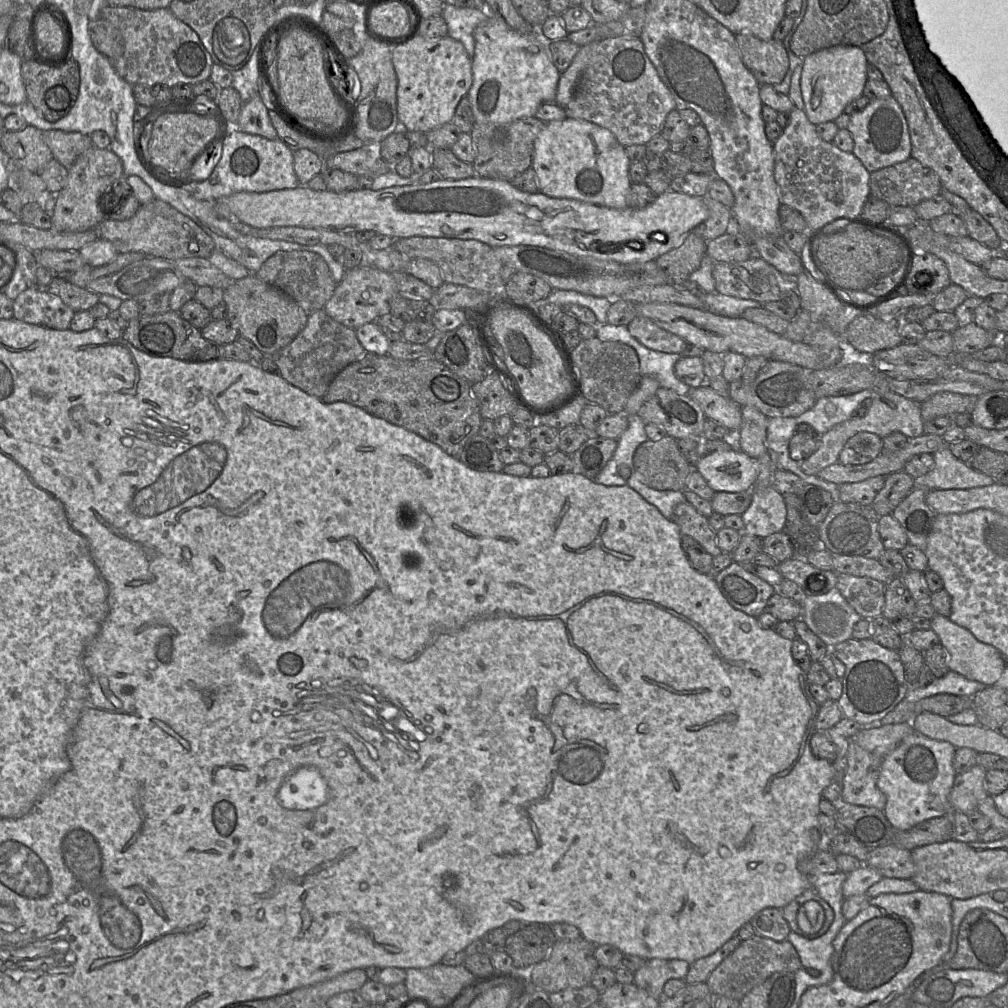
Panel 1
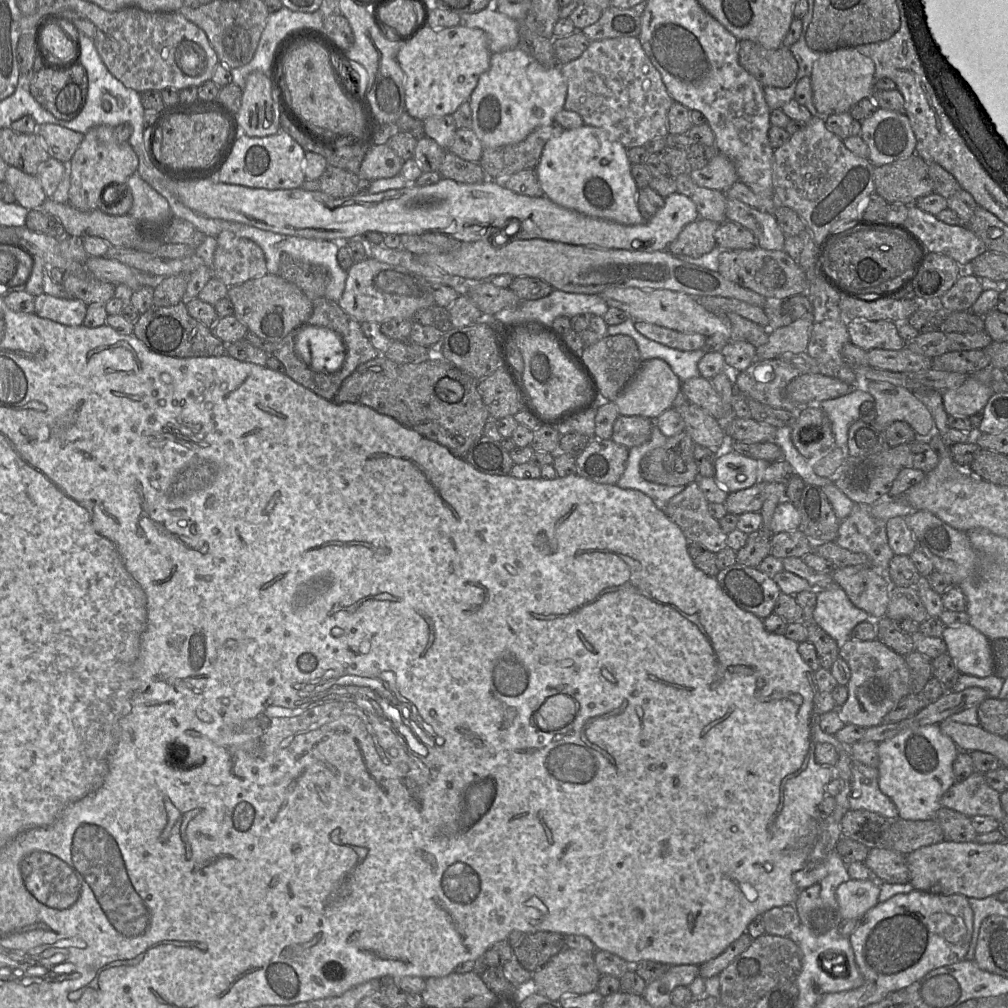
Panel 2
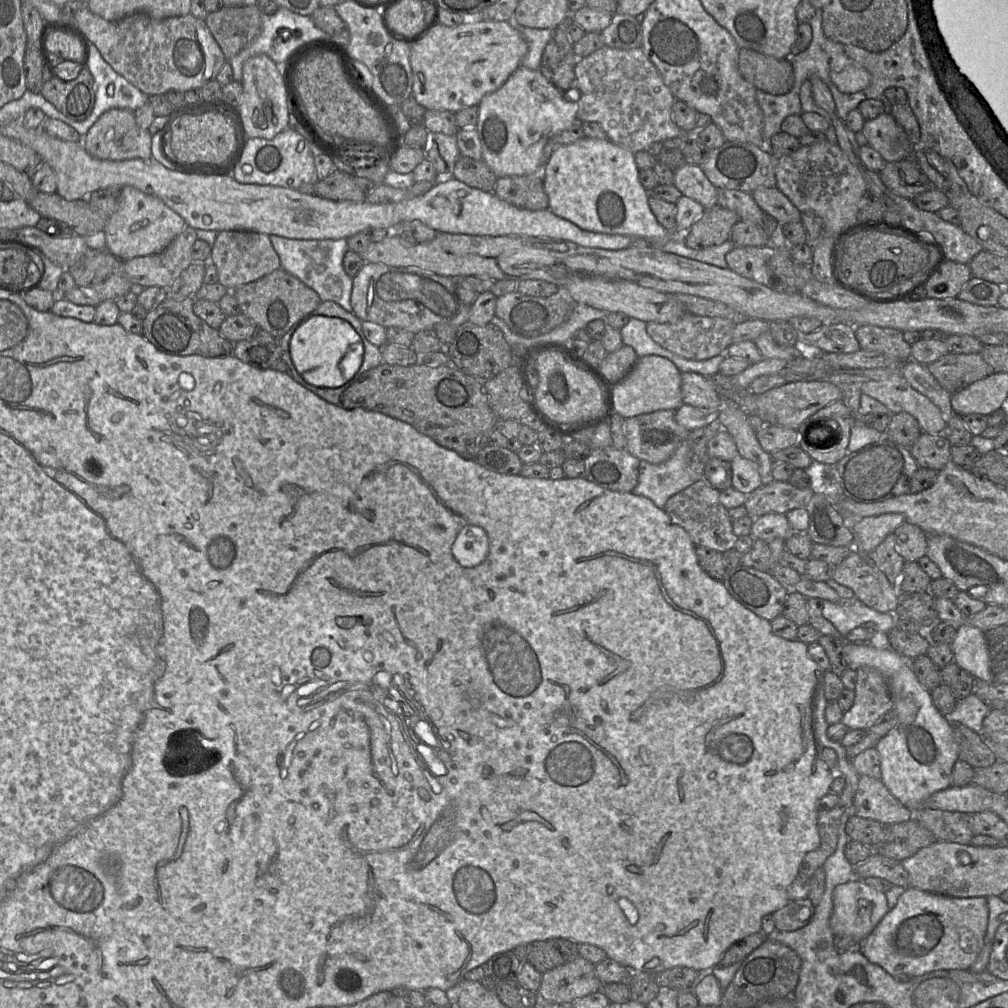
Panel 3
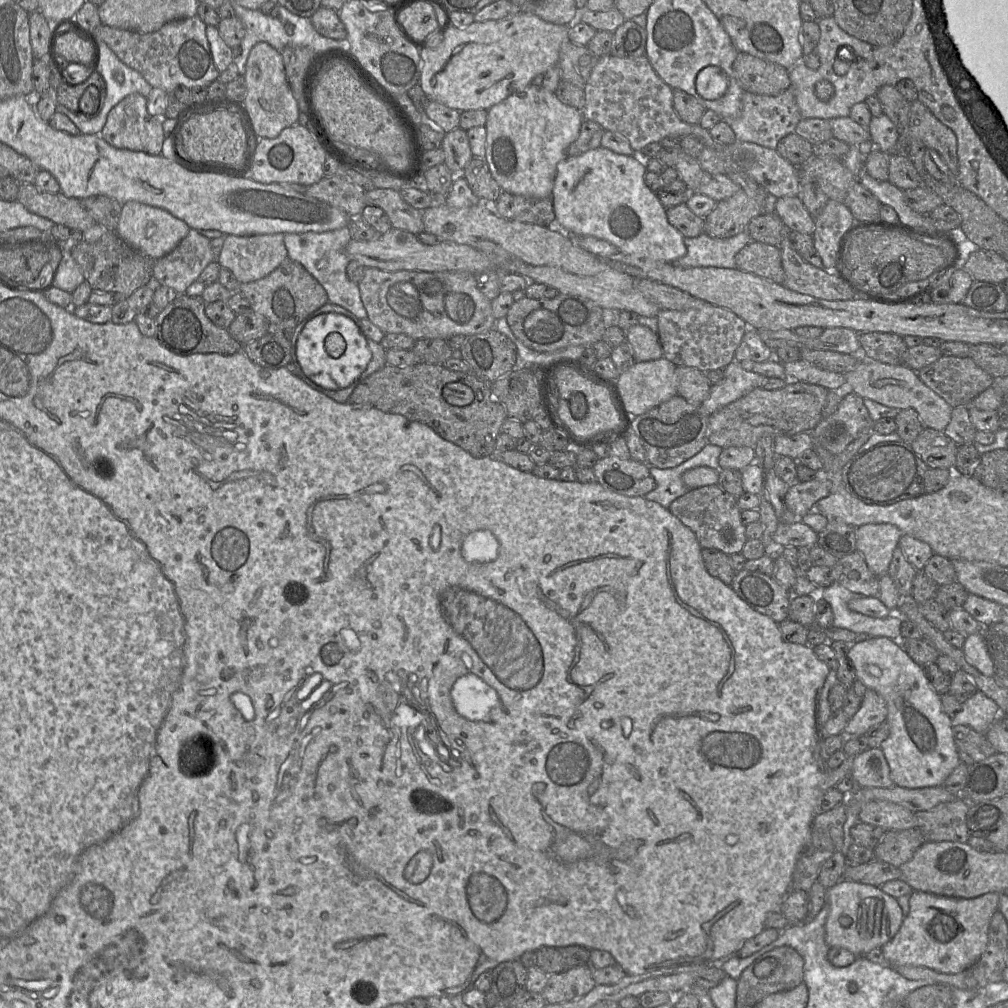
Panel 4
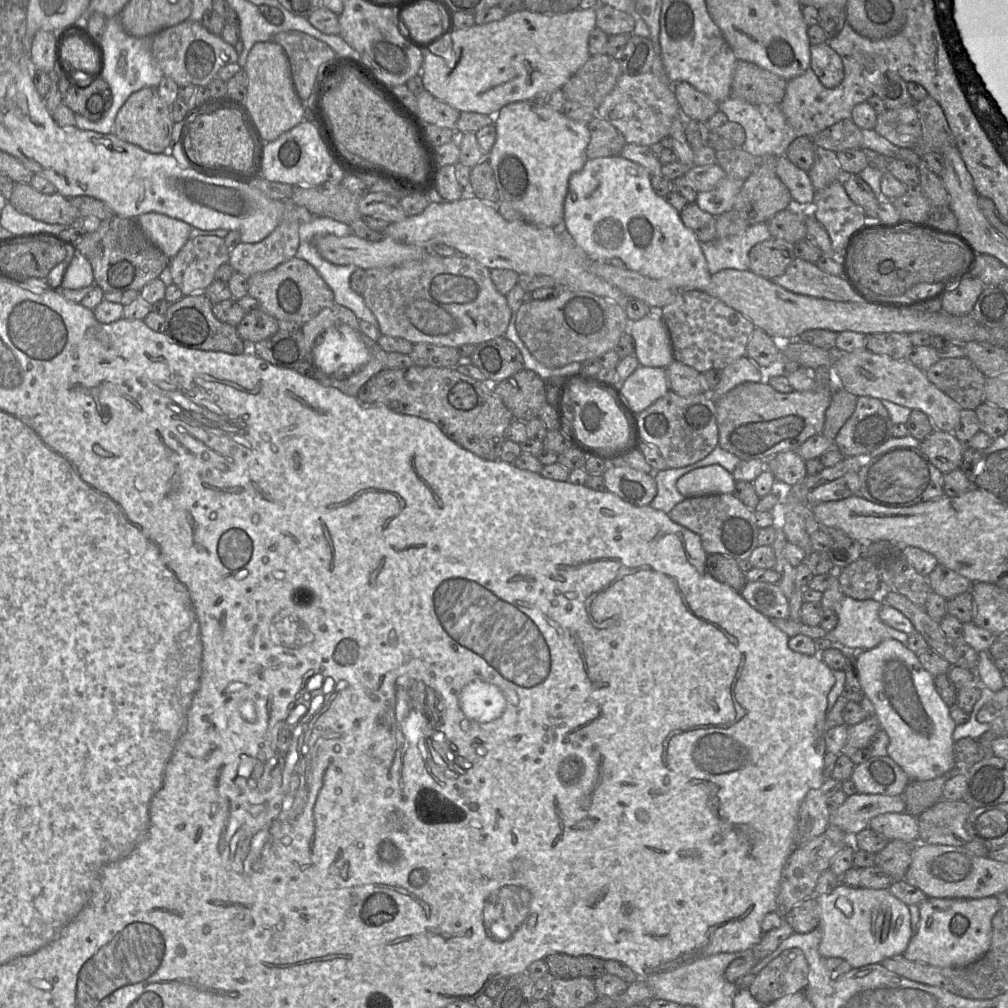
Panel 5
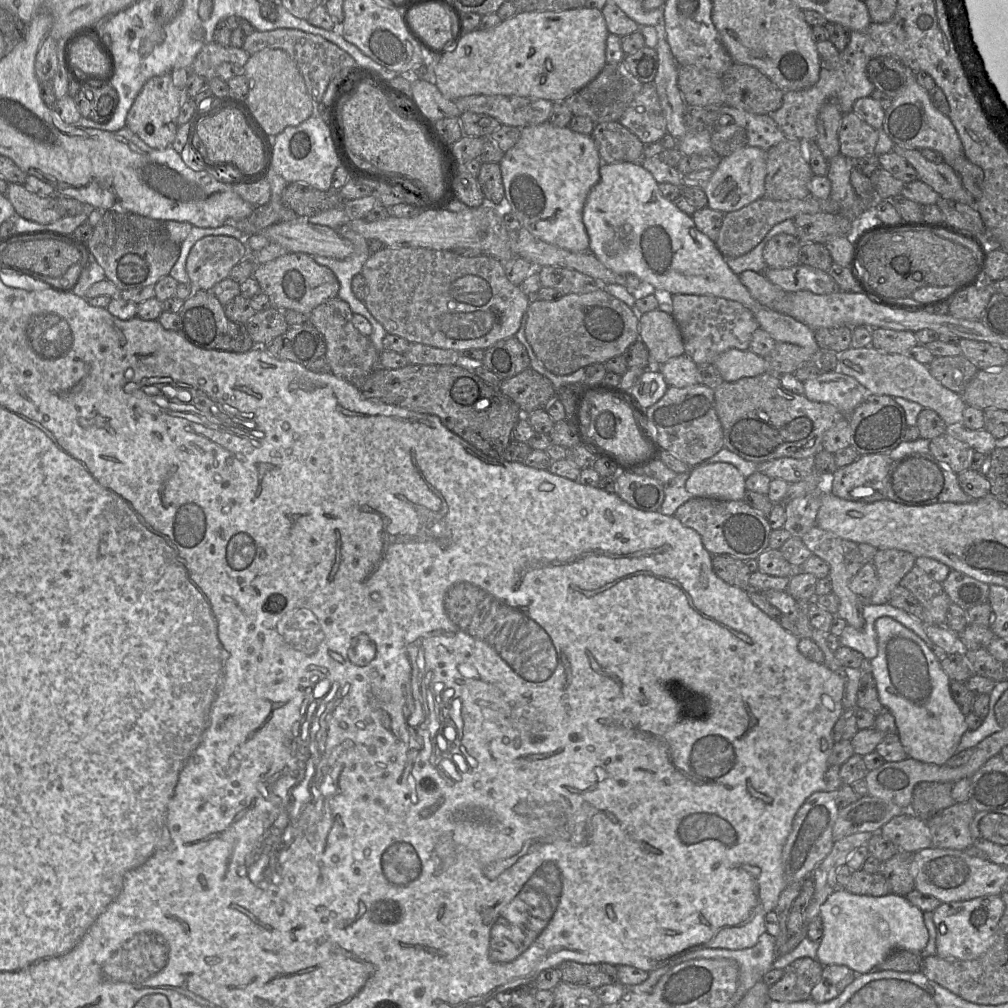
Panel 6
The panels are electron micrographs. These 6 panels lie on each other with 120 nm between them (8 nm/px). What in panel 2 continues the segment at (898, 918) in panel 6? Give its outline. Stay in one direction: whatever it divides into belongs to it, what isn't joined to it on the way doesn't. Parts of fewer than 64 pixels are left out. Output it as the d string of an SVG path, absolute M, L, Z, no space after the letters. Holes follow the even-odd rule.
M850 879L840 884L836 891L842 919L862 919L879 903L880 884L868 880Z

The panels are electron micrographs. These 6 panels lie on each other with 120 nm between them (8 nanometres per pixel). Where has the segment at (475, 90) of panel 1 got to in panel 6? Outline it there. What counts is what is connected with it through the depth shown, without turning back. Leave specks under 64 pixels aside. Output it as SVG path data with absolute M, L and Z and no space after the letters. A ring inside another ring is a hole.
M548 121L521 128L517 143L504 153L499 162L502 182L511 212L518 218L521 228L537 239L571 252L590 252L589 236L582 214L587 196L599 181L601 158L591 135L577 133L568 127L556 127Z

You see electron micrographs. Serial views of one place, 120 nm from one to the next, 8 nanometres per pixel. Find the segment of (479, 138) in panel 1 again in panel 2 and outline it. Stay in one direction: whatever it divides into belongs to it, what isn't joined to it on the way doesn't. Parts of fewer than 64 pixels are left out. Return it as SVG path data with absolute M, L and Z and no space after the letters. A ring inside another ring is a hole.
M553 122L533 130L522 141L497 148L483 148L479 164L487 178L495 179L523 169L535 169L546 142L559 136L564 128Z

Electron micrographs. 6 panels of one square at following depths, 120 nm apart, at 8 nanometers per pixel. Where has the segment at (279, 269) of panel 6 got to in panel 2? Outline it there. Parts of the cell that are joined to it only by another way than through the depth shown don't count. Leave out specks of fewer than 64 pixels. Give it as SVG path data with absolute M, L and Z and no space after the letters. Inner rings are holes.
M276 274L229 287L228 298L233 303L234 316L268 345L277 345L289 333L306 324L313 312L313 301L295 284Z

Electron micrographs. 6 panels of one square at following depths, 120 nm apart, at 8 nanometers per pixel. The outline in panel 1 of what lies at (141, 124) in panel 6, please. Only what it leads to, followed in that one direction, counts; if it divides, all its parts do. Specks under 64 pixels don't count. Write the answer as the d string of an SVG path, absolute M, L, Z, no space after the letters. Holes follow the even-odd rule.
M91 147L81 154L69 169L66 186L57 194L52 212L52 230L58 232L84 232L94 229L105 213L102 210L102 197L110 192L113 183L124 175L121 159L109 148Z

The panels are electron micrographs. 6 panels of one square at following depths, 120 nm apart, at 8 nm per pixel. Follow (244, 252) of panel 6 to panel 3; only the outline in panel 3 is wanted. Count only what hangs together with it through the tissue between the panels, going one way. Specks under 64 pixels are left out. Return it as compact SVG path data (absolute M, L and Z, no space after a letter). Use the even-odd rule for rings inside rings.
M186 228L160 253L124 261L132 285L167 287L192 263L192 247L198 240L196 229Z

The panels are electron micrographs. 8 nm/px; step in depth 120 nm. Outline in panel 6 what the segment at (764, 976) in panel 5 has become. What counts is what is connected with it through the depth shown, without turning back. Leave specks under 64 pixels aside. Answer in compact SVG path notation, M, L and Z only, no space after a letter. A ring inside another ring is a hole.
M799 958L784 968L783 977L769 987L773 1001L798 1002L810 999L811 991L822 977L823 966L811 958Z

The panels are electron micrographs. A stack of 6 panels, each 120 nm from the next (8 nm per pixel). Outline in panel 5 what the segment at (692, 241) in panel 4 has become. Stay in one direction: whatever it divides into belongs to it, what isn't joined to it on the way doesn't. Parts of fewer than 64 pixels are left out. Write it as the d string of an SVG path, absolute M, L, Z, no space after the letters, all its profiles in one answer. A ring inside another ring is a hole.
M766 223L751 225L744 233L701 243L708 270L715 274L724 269L749 270L749 251L771 239Z

